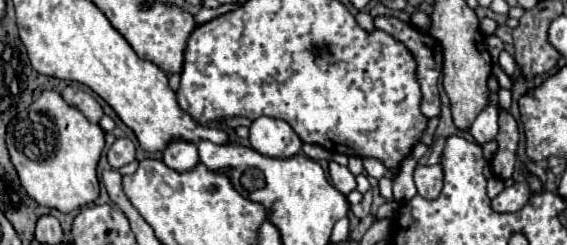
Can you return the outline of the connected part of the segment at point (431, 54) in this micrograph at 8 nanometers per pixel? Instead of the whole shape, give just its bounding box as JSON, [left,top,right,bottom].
[375,17,443,117]

